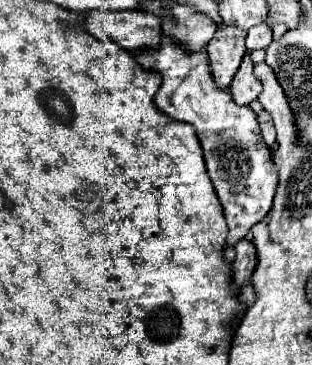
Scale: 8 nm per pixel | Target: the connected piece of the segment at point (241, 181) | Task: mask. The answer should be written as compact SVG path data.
M163 35L161 39L159 49L139 49L133 57L143 69L159 71L163 77L161 89L153 97L155 105L169 117L187 121L195 127L209 177L229 225L227 245L235 245L271 209L277 187L277 167L271 159L271 149L261 137L257 115L249 107L237 105L229 89L215 85L207 61L207 49L187 53L187 49L171 37Z

